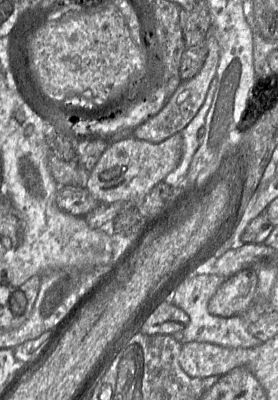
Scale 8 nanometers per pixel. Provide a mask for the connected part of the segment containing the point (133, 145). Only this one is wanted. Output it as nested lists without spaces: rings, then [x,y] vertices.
[[[181,132],[159,143],[140,140],[131,135],[111,138],[108,147],[89,173],[85,188],[99,203],[140,202],[175,169],[181,155]]]

